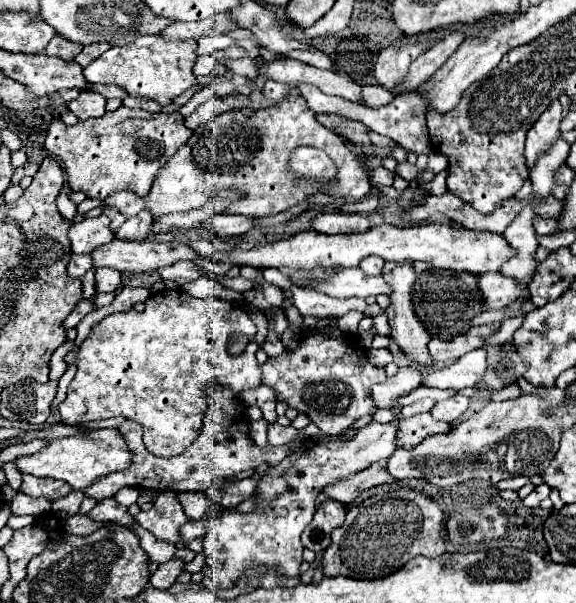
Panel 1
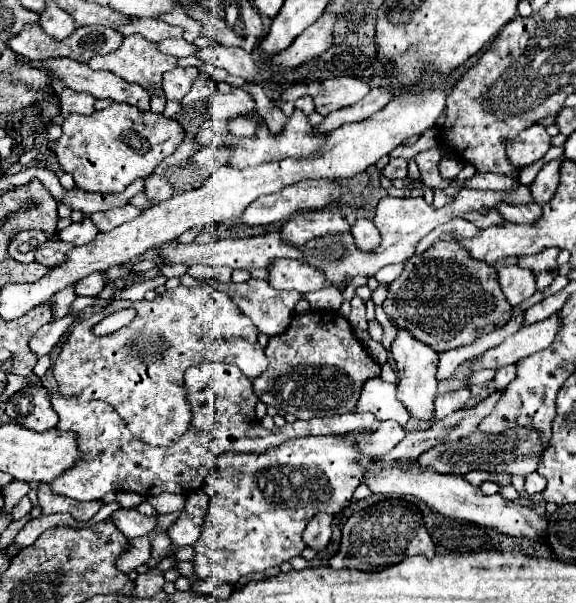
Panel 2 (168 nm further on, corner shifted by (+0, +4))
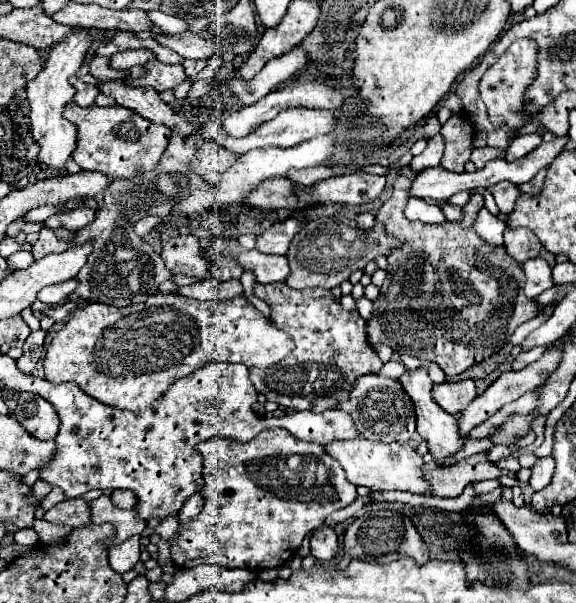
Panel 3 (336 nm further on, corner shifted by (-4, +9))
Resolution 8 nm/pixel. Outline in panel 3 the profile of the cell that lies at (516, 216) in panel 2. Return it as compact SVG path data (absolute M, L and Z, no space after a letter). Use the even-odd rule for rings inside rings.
M499 182L493 188L489 188L489 192L493 194L501 214L509 214L515 208L515 202L519 200L519 196L523 196L521 188L511 182Z

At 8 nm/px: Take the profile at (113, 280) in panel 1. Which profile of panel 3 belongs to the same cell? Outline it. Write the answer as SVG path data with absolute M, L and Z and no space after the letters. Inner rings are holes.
M71 278L67 282L59 282L59 284L51 284L39 292L39 300L45 304L57 304L63 298L67 298L71 292L75 292L77 286L79 286L77 278Z

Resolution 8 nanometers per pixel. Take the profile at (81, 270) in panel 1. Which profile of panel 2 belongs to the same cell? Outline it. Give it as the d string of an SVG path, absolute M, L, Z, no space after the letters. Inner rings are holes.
M45 241L37 247L35 261L41 261L43 265L49 265L49 267L57 265L71 249L73 249L73 245L65 245L61 241Z

